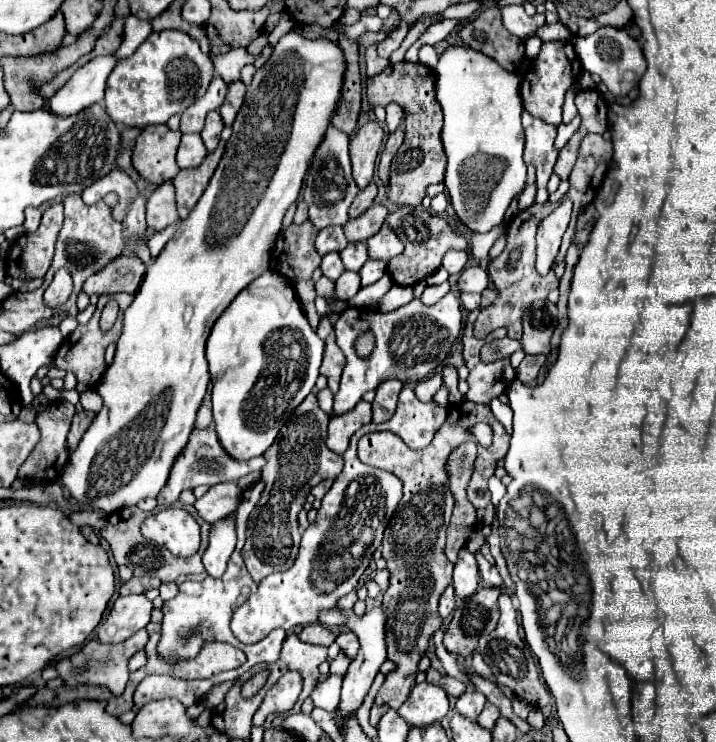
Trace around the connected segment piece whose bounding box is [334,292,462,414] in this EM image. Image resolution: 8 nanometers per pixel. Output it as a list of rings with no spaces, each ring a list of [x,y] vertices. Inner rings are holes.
[[[448,292],[434,306],[424,306],[420,300],[412,300],[410,304],[400,306],[392,312],[378,312],[372,308],[346,308],[334,322],[334,330],[338,346],[346,358],[350,358],[342,374],[340,390],[334,396],[334,414],[344,414],[352,410],[368,390],[376,390],[384,380],[398,378],[400,382],[420,382],[428,378],[442,364],[452,342],[462,330],[460,300],[454,292]],[[368,330],[376,338],[376,348],[372,350],[370,358],[360,358],[356,354],[356,340]]]

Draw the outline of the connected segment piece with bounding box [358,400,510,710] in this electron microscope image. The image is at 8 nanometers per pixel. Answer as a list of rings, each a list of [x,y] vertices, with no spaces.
[[[470,400],[450,404],[446,422],[436,432],[434,440],[422,450],[410,450],[392,432],[372,432],[362,436],[358,442],[358,458],[364,464],[392,472],[404,484],[404,496],[398,502],[396,514],[386,526],[382,540],[382,556],[390,570],[390,588],[384,592],[384,606],[388,606],[388,660],[396,662],[398,668],[386,676],[380,692],[376,694],[376,704],[386,704],[394,710],[398,710],[412,692],[416,684],[418,660],[428,648],[428,638],[442,626],[442,618],[438,616],[438,600],[444,588],[452,582],[452,564],[444,556],[444,542],[454,508],[446,462],[458,444],[474,440],[474,436],[468,434],[466,428],[476,422],[486,422],[494,430],[492,448],[478,445],[472,484],[468,484],[468,500],[472,502],[472,506],[486,508],[490,506],[488,478],[494,474],[496,462],[506,456],[510,446],[506,428],[494,418],[488,404],[476,404]]]

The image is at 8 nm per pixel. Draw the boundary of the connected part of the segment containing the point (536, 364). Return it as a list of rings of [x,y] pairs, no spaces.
[[[538,354],[538,356],[526,356],[526,358],[522,360],[522,364],[518,366],[518,370],[516,370],[516,378],[518,378],[520,382],[524,382],[524,384],[534,382],[536,376],[538,376],[540,366],[544,364],[544,360],[546,360],[544,354]]]

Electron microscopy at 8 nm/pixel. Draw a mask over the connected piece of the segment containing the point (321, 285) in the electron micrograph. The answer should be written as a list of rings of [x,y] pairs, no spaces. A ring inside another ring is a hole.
[[[322,276],[322,278],[316,282],[316,294],[322,296],[322,298],[326,298],[330,304],[338,300],[338,298],[336,298],[336,290],[334,290],[334,282],[328,280],[326,276]]]

